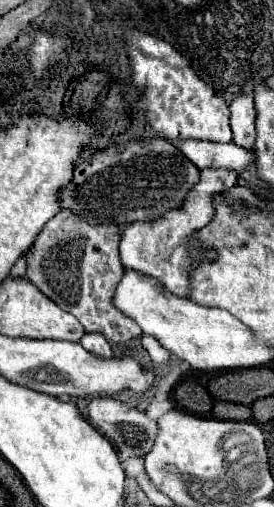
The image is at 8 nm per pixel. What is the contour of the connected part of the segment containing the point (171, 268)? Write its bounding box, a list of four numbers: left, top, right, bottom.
[120,168,236,298]

